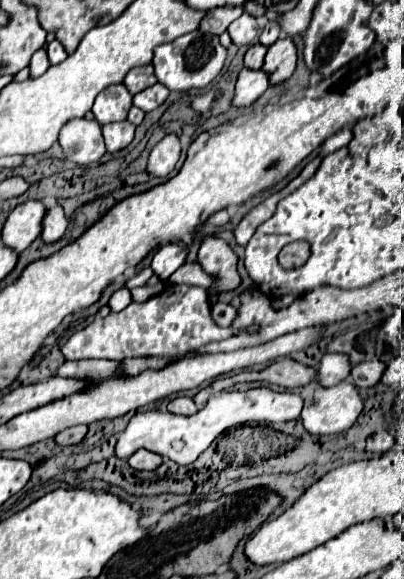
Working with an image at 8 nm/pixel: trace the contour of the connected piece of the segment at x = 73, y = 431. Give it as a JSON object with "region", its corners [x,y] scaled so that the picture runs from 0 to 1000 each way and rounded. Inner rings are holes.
{"region":[[[191,734],[191,737],[176,737],[176,741],[151,744],[151,748],[136,755],[136,765],[141,765],[141,769],[191,769],[191,765],[200,765],[200,758],[210,755],[210,748],[215,748],[215,737],[210,737],[210,734]]]}

